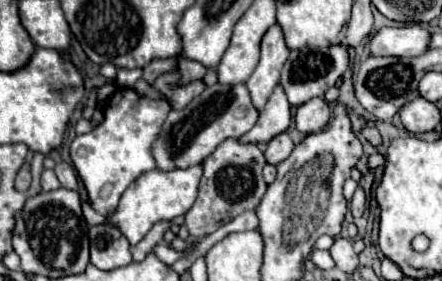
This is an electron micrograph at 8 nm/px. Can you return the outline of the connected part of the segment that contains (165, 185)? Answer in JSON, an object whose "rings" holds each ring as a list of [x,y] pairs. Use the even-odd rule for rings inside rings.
{"rings":[[[196,163],[186,169],[172,169],[172,171],[162,171],[162,169],[152,169],[144,175],[140,175],[122,195],[118,209],[114,215],[108,217],[110,223],[114,223],[122,235],[130,241],[130,245],[136,245],[156,221],[162,219],[176,219],[178,215],[184,215],[196,201],[198,195],[198,183],[202,177],[202,163]]]}

